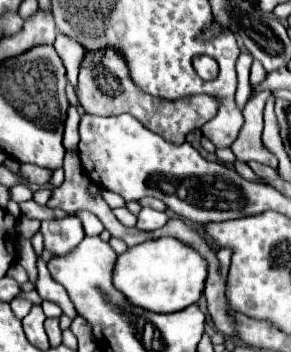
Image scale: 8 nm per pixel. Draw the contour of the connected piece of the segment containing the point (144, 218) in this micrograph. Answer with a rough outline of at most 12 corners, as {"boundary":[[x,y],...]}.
{"boundary":[[143,208],[137,216],[139,230],[157,230],[169,216],[153,208]]}

